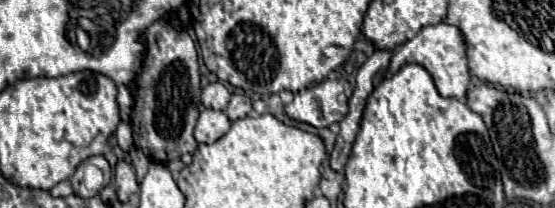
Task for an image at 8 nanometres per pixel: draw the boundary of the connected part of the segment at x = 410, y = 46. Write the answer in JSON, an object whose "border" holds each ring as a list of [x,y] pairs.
{"border":[[[450,24],[424,26],[412,40],[408,40],[396,48],[396,52],[390,60],[388,72],[396,74],[400,70],[400,66],[404,66],[408,62],[416,62],[430,72],[440,96],[458,98],[458,100],[464,98],[468,82],[470,82],[470,72],[468,72],[468,64],[466,64],[466,48],[462,44],[462,36],[456,26],[450,26]]]}

